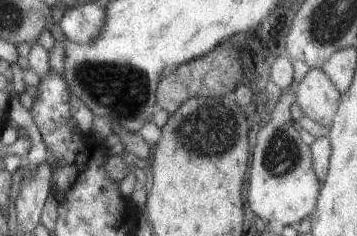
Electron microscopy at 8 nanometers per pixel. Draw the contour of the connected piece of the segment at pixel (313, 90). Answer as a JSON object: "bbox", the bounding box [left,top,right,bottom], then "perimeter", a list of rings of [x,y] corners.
{"bbox":[295,69,341,128],"perimeter":[[[310,69],[298,84],[295,99],[304,116],[330,128],[341,96],[337,86],[323,70]]]}

